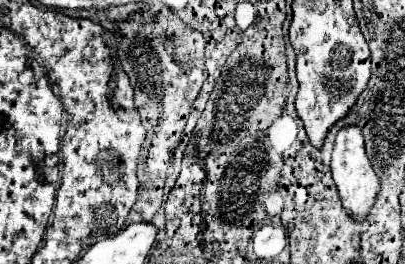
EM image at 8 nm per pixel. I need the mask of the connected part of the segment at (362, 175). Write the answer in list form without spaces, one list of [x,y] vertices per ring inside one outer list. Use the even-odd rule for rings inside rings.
[[[347,125],[339,131],[337,139],[335,139],[335,147],[333,147],[333,159],[331,159],[331,169],[333,169],[333,179],[343,203],[343,209],[347,211],[347,215],[353,221],[365,221],[377,195],[381,189],[379,177],[375,173],[375,169],[371,167],[369,157],[365,155],[365,145],[363,145],[363,135],[359,127]]]

